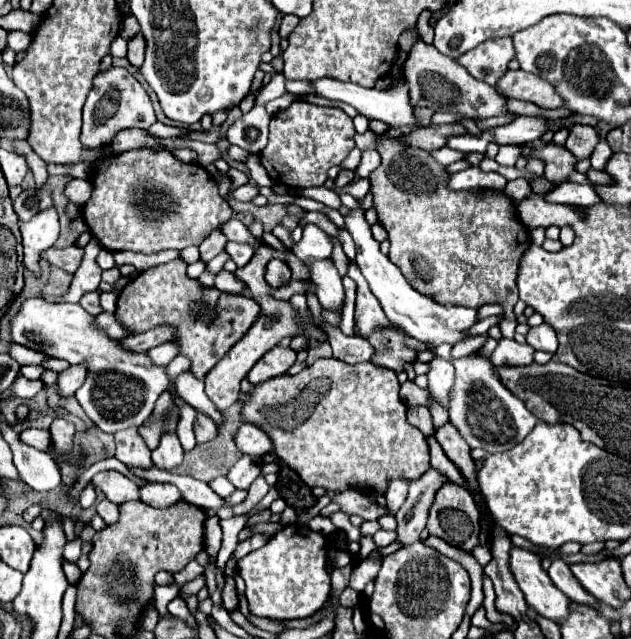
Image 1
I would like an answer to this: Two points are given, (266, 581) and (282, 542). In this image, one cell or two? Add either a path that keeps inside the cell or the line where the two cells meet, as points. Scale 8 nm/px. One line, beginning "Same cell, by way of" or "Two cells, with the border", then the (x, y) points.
Same cell, by way of (261, 576)

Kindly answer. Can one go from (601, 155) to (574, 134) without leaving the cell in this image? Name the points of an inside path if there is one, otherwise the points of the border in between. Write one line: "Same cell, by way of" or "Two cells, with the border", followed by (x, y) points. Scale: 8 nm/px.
Two cells, with the border (590, 158), (595, 147), (600, 142), (600, 135), (598, 134), (598, 132)

